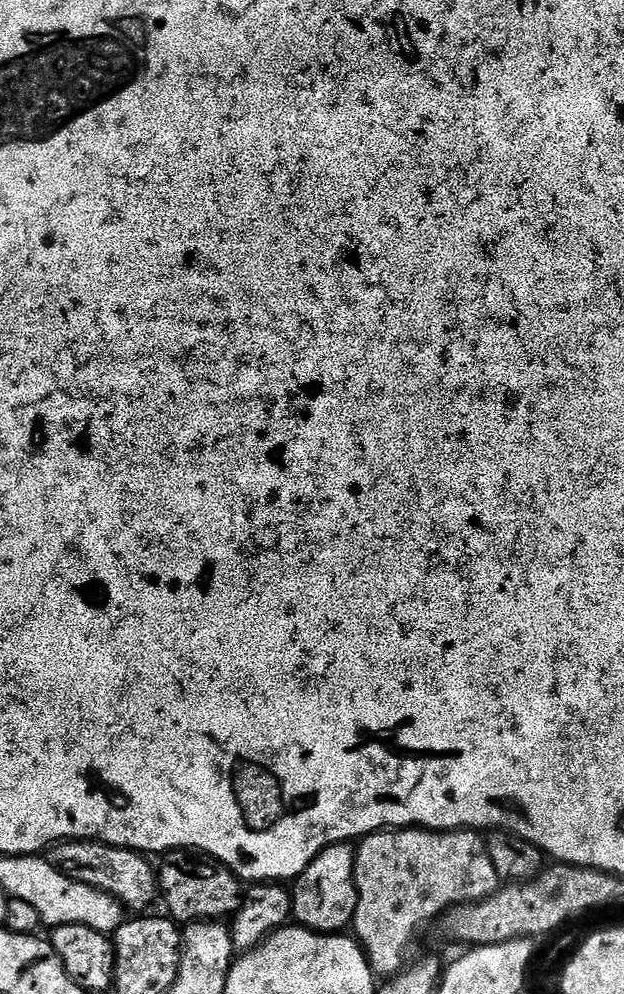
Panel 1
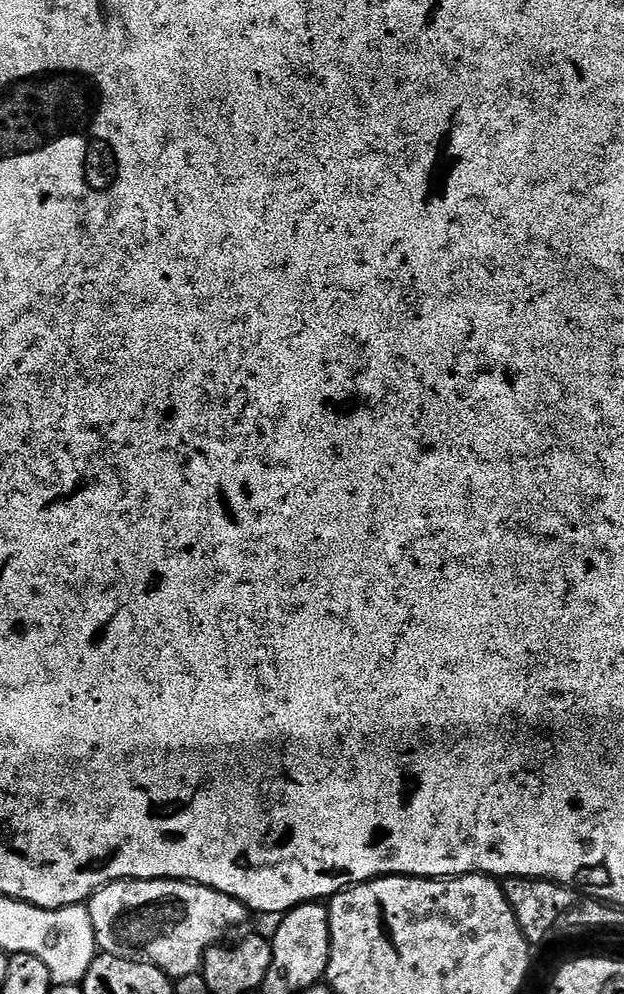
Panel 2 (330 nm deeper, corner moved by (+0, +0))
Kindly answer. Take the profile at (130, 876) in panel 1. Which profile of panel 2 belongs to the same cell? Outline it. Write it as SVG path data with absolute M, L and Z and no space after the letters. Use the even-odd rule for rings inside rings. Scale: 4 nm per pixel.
M114 880L96 891L86 907L94 926L97 949L103 955L117 956L139 964L153 964L172 978L197 975L201 971L206 950L219 941L216 939L227 928L242 923L250 916L249 909L239 900L204 884L193 884L190 880Z

